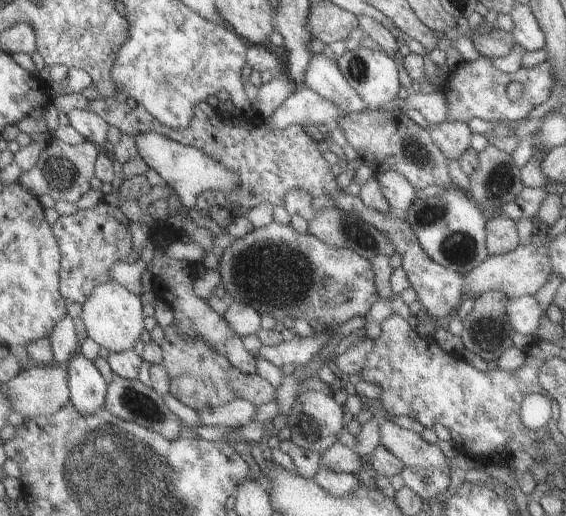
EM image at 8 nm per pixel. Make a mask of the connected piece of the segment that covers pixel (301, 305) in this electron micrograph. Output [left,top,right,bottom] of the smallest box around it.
[218,221,380,332]

